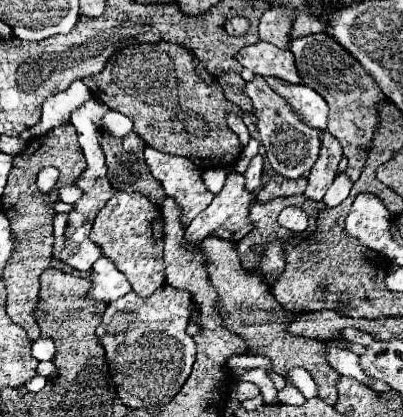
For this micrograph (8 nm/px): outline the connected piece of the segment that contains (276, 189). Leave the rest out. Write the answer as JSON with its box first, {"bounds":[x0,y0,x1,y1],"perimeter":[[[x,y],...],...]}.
{"bounds":[257,174,307,202],"perimeter":[[[275,174],[257,194],[259,202],[267,202],[275,196],[295,196],[295,194],[303,194],[307,186],[307,178],[297,178],[297,180],[289,180],[283,178],[279,174]]]}

